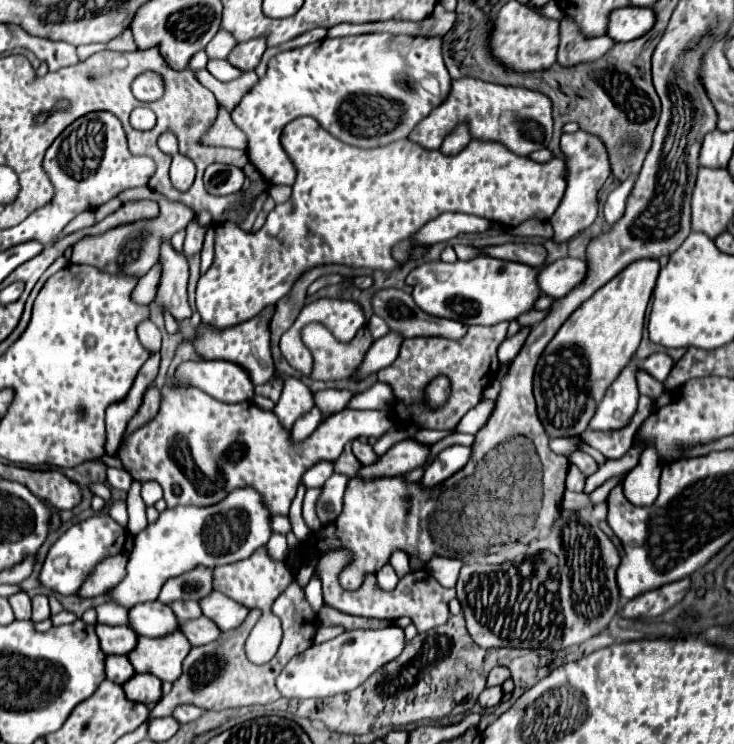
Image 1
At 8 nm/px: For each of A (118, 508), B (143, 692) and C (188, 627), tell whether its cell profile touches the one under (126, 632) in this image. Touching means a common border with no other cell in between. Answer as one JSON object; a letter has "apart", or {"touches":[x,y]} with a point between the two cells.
{"A":"apart","B":"apart","C":"apart"}

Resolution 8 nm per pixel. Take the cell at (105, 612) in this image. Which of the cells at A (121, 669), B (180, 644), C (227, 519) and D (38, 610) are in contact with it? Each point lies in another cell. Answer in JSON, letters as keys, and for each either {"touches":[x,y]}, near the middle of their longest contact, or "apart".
{"A":"apart","B":"apart","C":{"touches":[120,604]},"D":"apart"}

